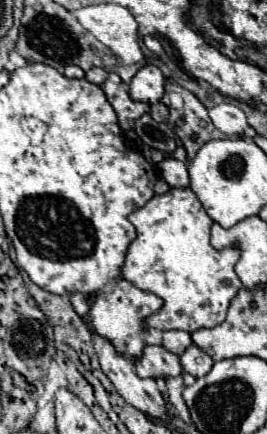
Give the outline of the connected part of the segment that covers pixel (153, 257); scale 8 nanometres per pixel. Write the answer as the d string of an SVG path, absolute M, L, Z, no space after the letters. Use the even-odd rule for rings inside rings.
M171 187L167 193L155 195L145 207L133 211L129 221L137 229L137 237L127 249L127 257L121 265L121 279L127 279L147 293L167 293L161 295L165 305L155 315L147 317L145 325L161 331L179 329L193 333L223 323L231 301L241 289L241 281L235 273L235 263L241 251L235 245L225 249L215 249L211 245L211 217L203 211L195 193L189 187ZM175 279L183 281L179 283ZM171 293L175 295L171 297Z

